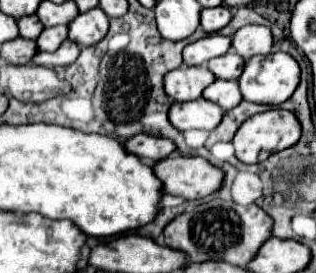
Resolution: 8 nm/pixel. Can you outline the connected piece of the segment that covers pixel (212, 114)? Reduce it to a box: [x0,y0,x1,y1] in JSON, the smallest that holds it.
[170,98,224,130]

